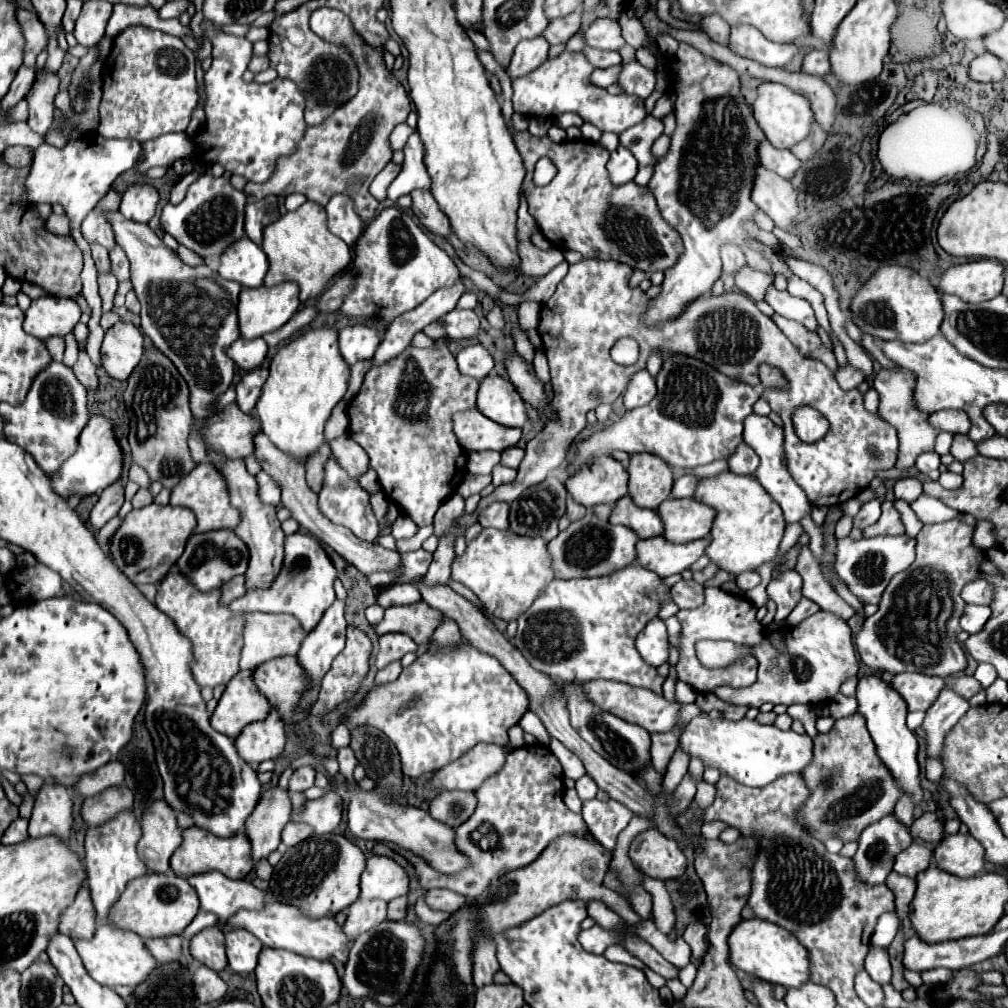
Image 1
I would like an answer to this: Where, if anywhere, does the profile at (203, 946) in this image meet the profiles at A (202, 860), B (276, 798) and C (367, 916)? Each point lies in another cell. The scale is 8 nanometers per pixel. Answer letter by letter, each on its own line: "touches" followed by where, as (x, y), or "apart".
A: apart
B: apart
C: apart

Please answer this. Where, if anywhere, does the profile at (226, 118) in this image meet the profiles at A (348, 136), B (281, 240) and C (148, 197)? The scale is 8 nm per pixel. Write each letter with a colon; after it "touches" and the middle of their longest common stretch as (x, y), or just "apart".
A: touches (278, 157)
B: apart
C: apart

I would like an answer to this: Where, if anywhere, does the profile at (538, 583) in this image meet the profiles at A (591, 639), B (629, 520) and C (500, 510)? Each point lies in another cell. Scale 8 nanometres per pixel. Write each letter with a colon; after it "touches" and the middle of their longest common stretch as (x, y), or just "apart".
A: touches (535, 598)
B: apart
C: touches (496, 528)

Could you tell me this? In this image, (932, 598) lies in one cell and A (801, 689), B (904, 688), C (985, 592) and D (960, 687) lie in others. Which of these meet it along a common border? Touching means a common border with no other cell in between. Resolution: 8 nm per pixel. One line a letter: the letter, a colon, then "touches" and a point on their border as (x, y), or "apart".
A: touches (855, 650)
B: touches (919, 673)
C: touches (961, 590)
D: touches (951, 675)

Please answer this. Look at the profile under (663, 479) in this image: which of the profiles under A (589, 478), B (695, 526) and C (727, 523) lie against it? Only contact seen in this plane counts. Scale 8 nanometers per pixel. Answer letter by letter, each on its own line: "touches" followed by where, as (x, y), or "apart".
A: touches (628, 480)
B: touches (662, 502)
C: apart

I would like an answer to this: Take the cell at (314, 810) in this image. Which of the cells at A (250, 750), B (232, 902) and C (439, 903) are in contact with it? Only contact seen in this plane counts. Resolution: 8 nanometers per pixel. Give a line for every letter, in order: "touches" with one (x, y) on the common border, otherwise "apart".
A: apart
B: apart
C: apart

